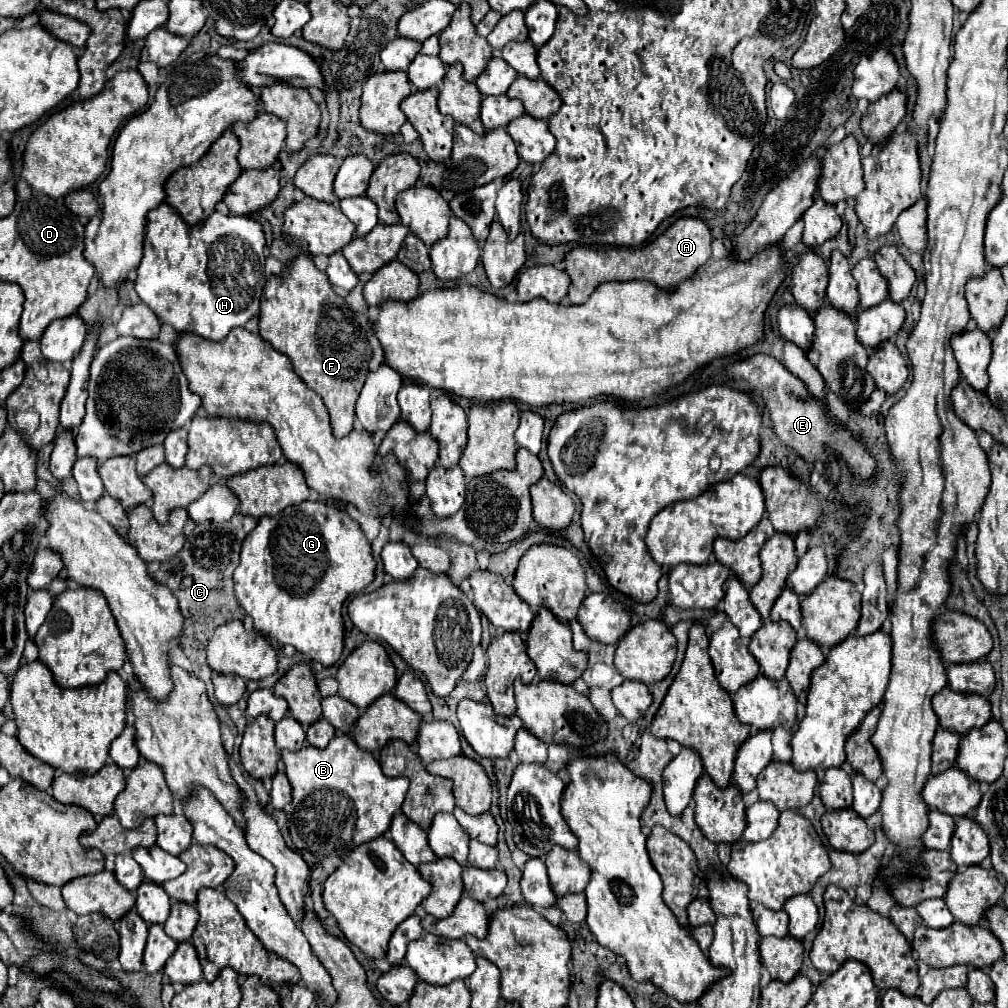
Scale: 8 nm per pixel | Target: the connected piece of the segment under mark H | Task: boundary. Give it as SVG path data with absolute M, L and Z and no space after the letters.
M162 202L148 214L144 258L138 266L138 278L134 282L134 290L144 304L140 302L124 310L118 322L118 334L150 340L158 338L160 322L166 322L178 332L198 334L212 342L224 340L232 328L244 326L252 316L258 314L262 288L266 284L264 260L264 232L256 220L248 216L224 216L220 212L214 212L210 218L206 218L206 222L190 226L180 218L176 210L172 210L172 206Z

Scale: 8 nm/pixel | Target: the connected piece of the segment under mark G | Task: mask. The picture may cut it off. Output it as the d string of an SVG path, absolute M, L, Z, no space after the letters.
M306 500L274 518L258 520L258 526L242 544L240 564L234 570L234 590L240 606L254 620L254 630L274 638L282 646L294 646L322 666L332 666L344 648L342 604L352 592L362 592L374 580L374 566L368 538L342 506Z

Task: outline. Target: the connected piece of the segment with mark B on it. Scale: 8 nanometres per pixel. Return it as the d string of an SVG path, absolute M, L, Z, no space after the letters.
M340 734L332 738L326 748L304 746L298 752L282 750L282 762L286 766L288 778L282 772L276 772L272 776L270 802L274 808L282 810L290 802L290 786L292 786L292 802L284 808L288 816L288 830L290 830L292 846L298 852L310 852L316 860L330 860L336 866L356 846L382 836L390 828L390 818L402 806L406 790L408 790L406 778L386 778L378 762L374 760L374 756L368 750L358 748L356 742L348 734Z

